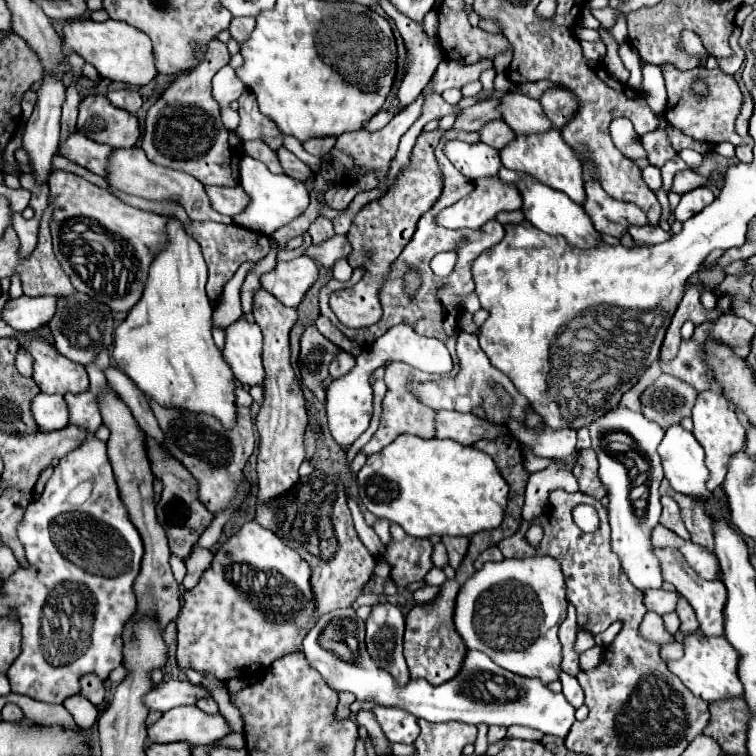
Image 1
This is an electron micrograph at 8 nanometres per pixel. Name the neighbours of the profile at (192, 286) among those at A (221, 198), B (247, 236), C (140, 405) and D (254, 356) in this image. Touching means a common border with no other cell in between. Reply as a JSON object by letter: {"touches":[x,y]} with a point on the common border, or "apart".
{"A":"apart","B":{"touches":[204,261]},"C":{"touches":[133,382]},"D":{"touches":[228,363]}}

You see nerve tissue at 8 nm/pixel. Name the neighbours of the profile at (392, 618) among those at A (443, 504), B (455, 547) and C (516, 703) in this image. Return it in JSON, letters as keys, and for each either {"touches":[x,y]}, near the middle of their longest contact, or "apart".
{"A":"apart","B":"apart","C":{"touches":[378,662]}}

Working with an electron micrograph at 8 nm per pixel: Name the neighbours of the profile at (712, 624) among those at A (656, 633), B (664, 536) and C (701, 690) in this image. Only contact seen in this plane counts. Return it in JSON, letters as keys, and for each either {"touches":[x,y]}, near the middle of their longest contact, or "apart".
{"A":"apart","B":{"touches":[667,547]},"C":{"touches":[710,636]}}

